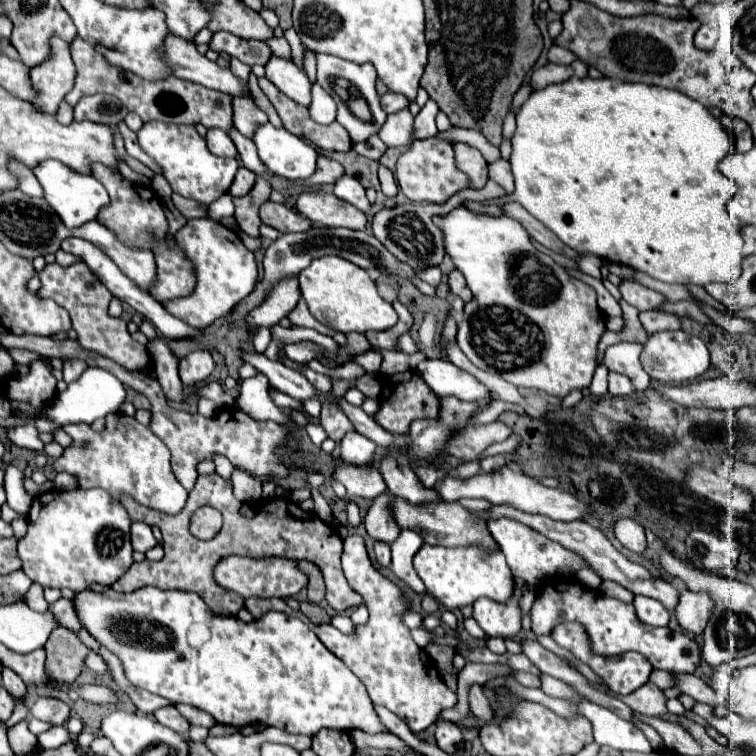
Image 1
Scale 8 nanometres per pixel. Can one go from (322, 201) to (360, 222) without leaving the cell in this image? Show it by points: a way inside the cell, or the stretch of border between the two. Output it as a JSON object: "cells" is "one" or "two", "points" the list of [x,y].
{"cells":"one","points":[[338,213]]}

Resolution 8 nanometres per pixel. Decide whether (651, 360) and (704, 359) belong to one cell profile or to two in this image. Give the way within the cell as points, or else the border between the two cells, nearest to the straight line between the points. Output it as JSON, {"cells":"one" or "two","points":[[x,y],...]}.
{"cells":"one","points":[[678,355]]}

